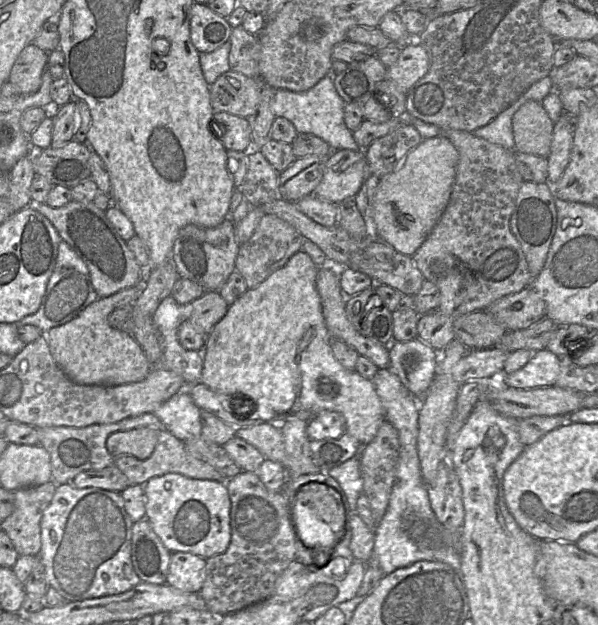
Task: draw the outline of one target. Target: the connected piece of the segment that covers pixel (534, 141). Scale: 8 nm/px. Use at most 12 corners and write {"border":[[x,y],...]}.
{"border":[[540,102],[512,118],[514,150],[547,158],[553,125]]}

